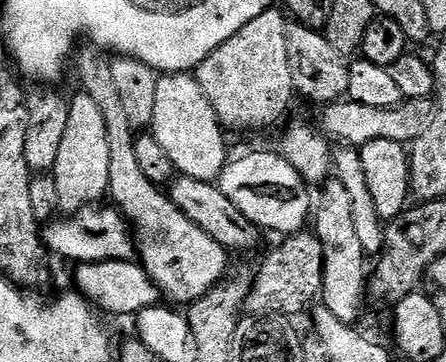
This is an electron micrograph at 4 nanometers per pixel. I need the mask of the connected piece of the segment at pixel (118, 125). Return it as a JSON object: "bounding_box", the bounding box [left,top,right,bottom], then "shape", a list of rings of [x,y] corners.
{"bounding_box":[73,44,229,304],"shape":[[[87,44],[73,58],[73,70],[79,73],[82,93],[87,94],[101,108],[105,129],[109,131],[109,198],[114,209],[127,219],[137,247],[137,258],[144,272],[153,280],[164,299],[172,303],[190,304],[203,298],[214,286],[228,277],[229,251],[209,232],[197,228],[185,212],[181,212],[170,197],[141,172],[135,155],[136,131],[125,117],[123,105],[113,81],[110,61],[96,47]]]}

